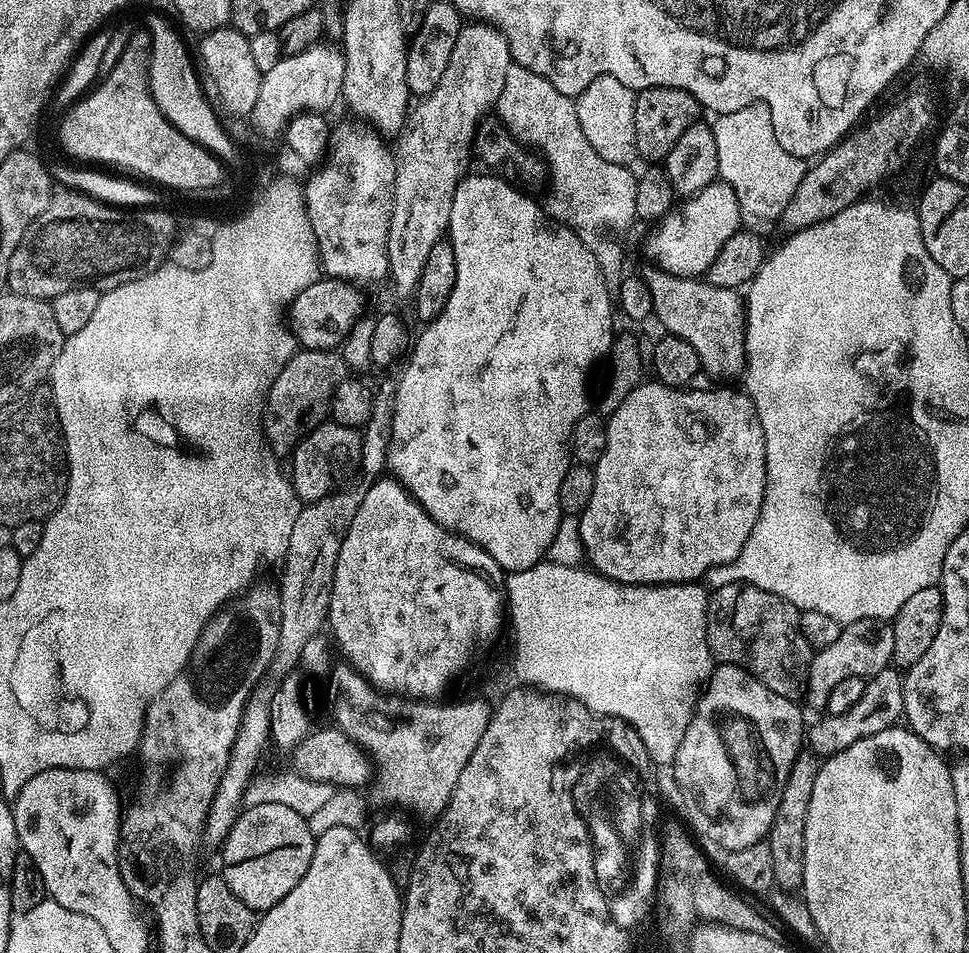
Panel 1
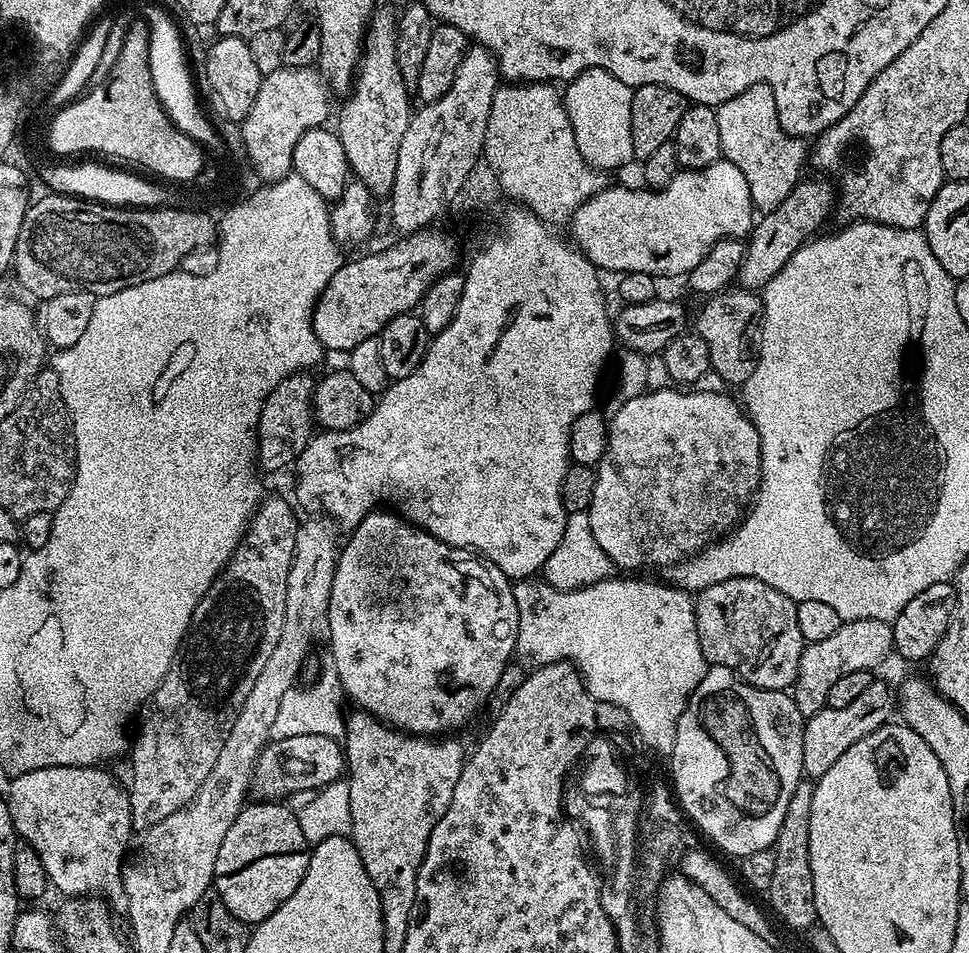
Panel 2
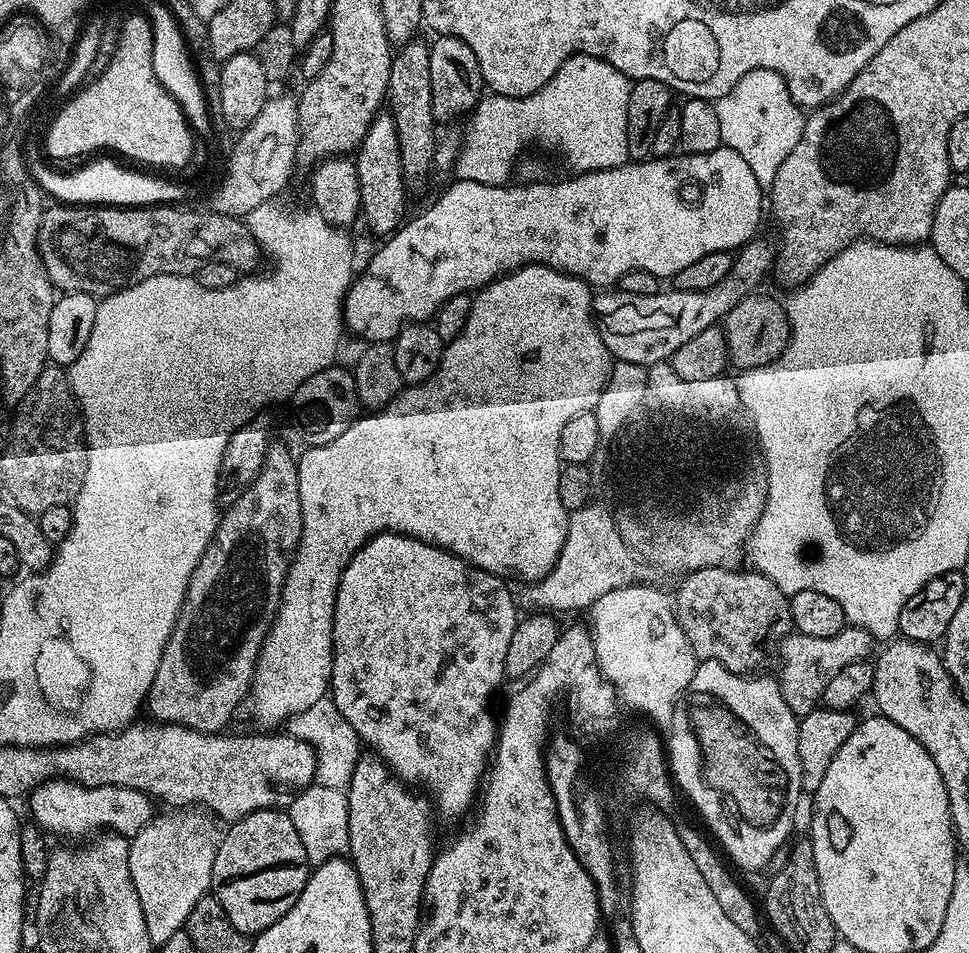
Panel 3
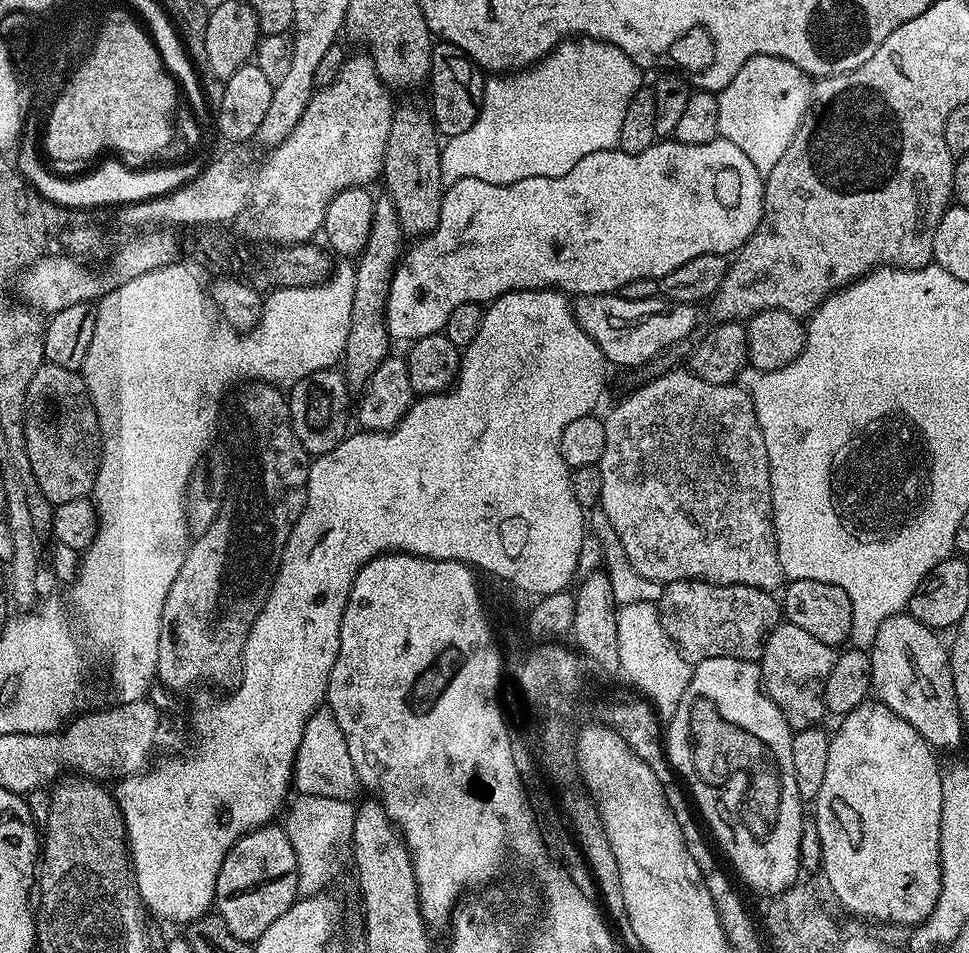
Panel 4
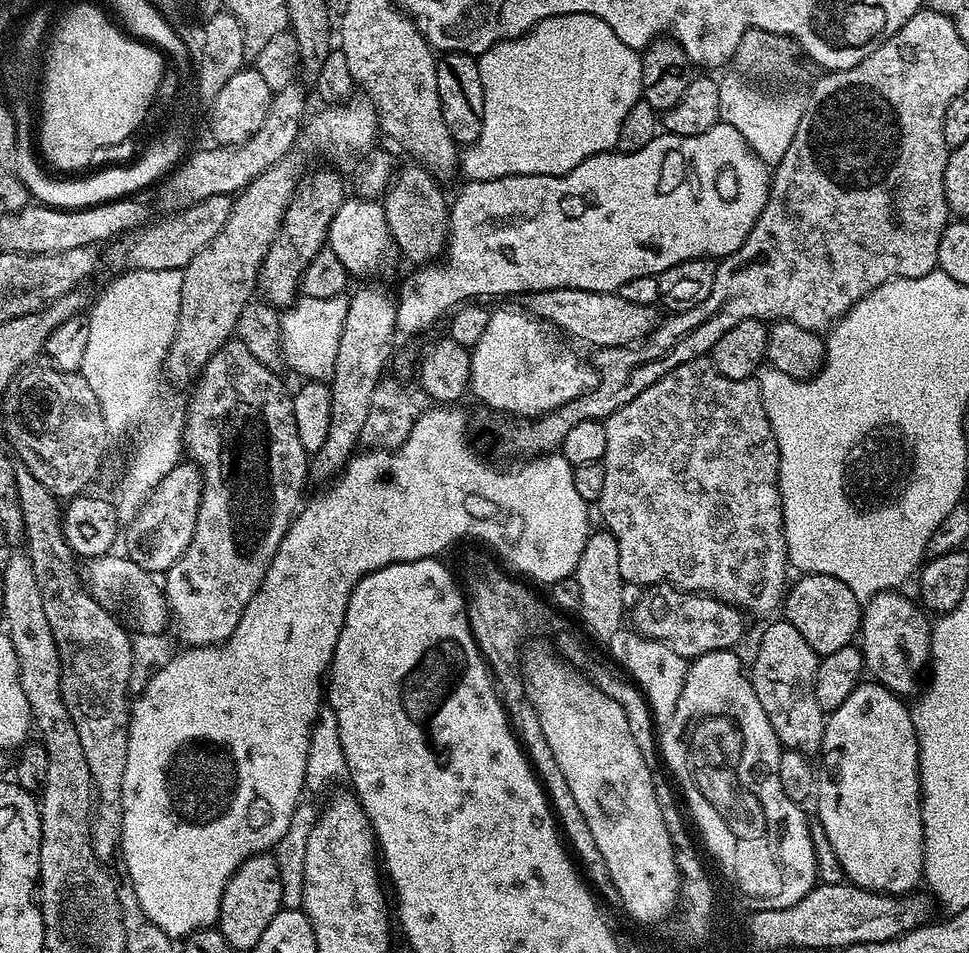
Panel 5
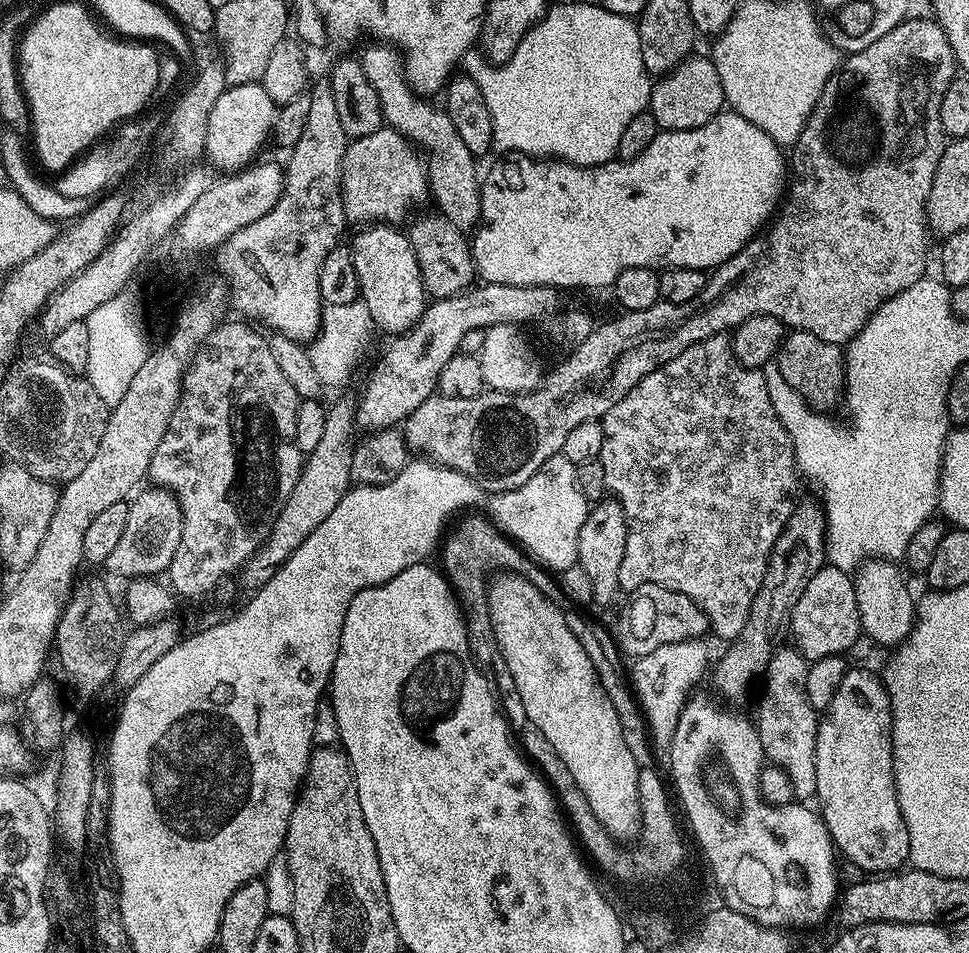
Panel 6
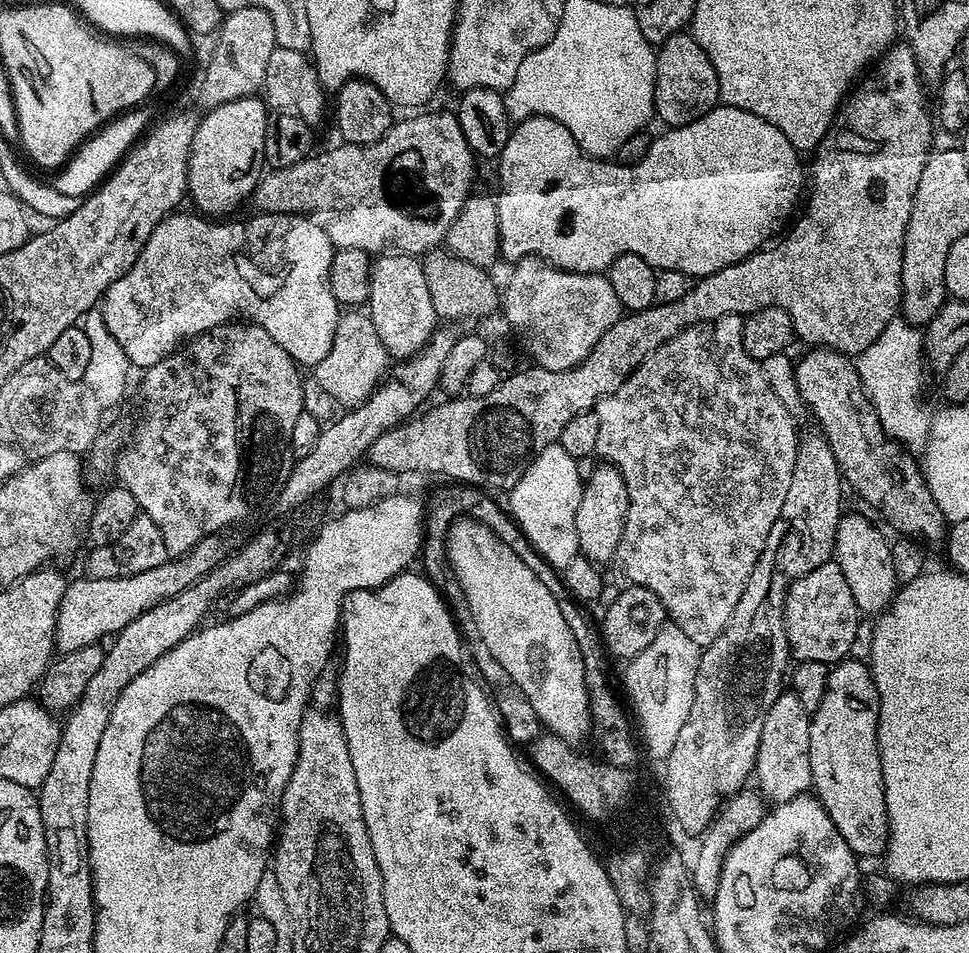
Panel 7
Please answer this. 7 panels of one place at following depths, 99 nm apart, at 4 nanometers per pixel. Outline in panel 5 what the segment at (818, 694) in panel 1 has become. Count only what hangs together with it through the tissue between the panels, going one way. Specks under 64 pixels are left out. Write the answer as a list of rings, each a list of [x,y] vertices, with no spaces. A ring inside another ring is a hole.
[[[787,618],[779,619],[773,619],[773,624],[761,634],[752,664],[750,660],[750,679],[754,694],[758,702],[762,702],[762,710],[766,710],[770,726],[774,726],[776,740],[782,742],[784,748],[816,754],[822,746],[826,719],[826,714],[818,706],[818,698],[814,698],[814,682],[821,657],[817,656],[810,642],[806,642],[806,638],[802,638],[802,634],[794,630]]]

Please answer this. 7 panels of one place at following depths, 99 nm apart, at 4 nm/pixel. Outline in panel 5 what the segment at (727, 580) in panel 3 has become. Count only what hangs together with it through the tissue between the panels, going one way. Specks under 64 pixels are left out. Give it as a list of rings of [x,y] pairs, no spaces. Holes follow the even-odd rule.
[[[654,584],[644,592],[630,608],[630,624],[637,628],[641,637],[670,644],[678,655],[695,658],[723,648],[732,650],[744,636],[745,613],[718,596],[702,592],[685,592],[671,584]]]

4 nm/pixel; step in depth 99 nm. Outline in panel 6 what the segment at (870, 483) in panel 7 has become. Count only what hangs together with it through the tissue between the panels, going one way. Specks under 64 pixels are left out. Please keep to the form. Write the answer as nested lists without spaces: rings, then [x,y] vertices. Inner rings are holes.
[[[789,331],[780,349],[776,351],[774,361],[776,369],[786,378],[790,390],[797,392],[811,408],[825,414],[831,413],[831,408],[841,407],[845,399],[844,390],[844,353],[845,349],[839,344],[822,342],[818,334],[809,332]]]

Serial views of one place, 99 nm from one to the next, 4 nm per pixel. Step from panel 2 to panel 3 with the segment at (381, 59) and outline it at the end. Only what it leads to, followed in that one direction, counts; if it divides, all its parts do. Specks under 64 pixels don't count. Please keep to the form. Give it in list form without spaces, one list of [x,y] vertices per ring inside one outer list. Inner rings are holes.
[[[381,110],[370,122],[366,138],[362,138],[359,148],[354,153],[357,170],[358,190],[361,192],[359,215],[376,232],[391,234],[400,227],[405,219],[404,207],[408,204],[408,192],[402,158],[398,150],[398,130],[394,126],[391,111]]]

